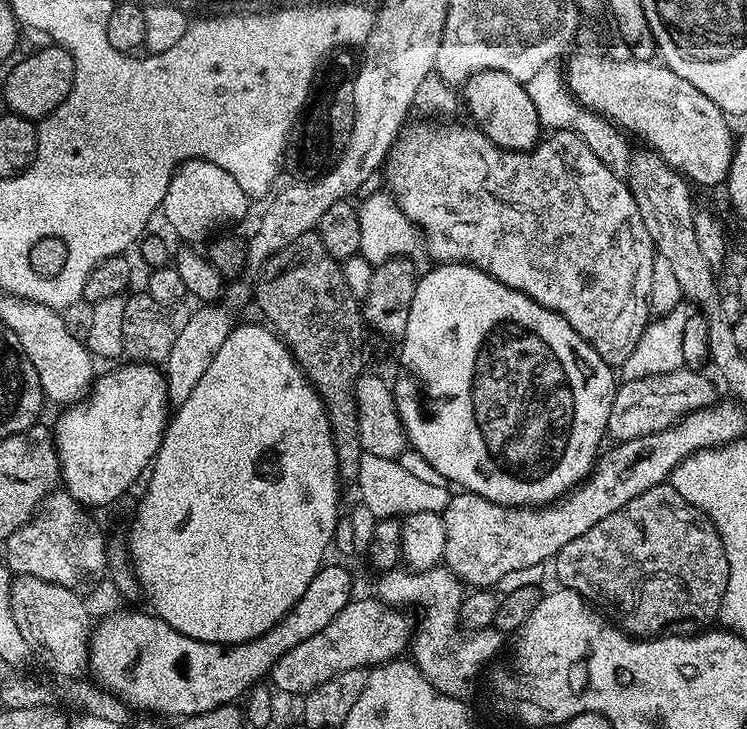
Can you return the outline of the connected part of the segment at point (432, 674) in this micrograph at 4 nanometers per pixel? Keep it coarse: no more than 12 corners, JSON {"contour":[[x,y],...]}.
{"contour":[[446,566],[381,571],[375,595],[425,608],[410,659],[434,690],[471,701],[505,633],[460,636],[466,588]]}

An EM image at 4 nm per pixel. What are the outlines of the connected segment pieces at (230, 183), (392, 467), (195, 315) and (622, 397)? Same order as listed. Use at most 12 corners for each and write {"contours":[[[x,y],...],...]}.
{"contours":[[[214,162],[176,167],[162,217],[196,246],[238,223],[250,198]],[[364,451],[355,487],[377,520],[443,513],[449,485]],[[226,305],[193,311],[162,364],[169,405],[190,398],[234,327]],[[681,366],[617,387],[607,435],[633,440],[717,403]]]}

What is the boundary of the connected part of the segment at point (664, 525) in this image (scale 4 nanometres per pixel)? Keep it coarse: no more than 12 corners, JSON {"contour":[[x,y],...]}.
{"contour":[[668,482],[566,542],[563,587],[633,638],[717,623],[718,530]]}

